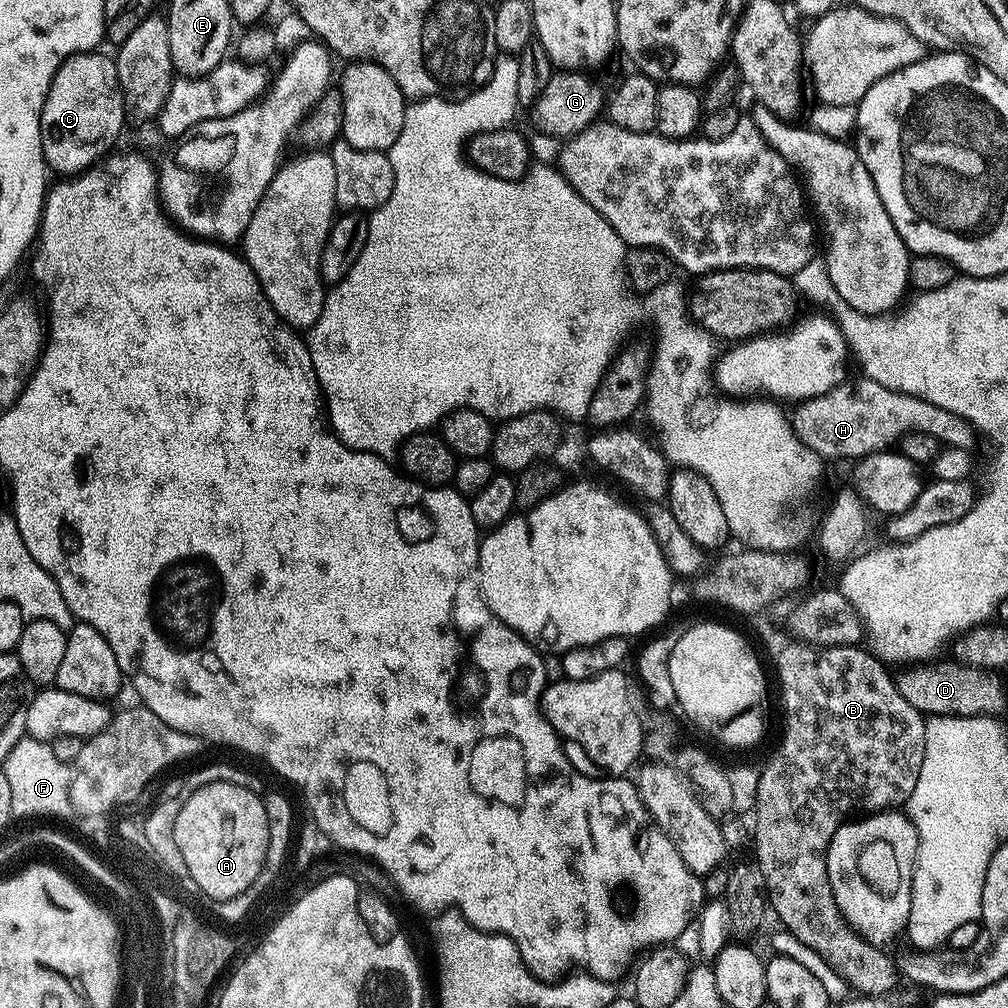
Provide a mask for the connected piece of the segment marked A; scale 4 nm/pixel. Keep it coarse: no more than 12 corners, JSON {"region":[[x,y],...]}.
{"region":[[212,784],[176,820],[200,896],[258,878],[270,838],[256,799]]}

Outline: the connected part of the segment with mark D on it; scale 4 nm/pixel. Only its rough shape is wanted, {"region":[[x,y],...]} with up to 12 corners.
{"region":[[912,662],[898,694],[928,718],[999,717],[999,675]]}

